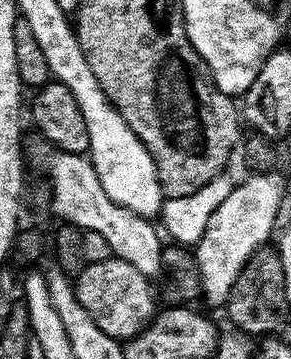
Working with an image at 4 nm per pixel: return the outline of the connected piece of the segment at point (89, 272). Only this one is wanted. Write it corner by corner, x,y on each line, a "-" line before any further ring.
116,258
86,264
85,269
75,278
79,306
83,306
83,310
87,310
87,314
91,314
91,322
95,322
95,326
99,326
99,330
103,330
103,334
107,334
118,342
127,341
130,337
143,331
158,311
159,303
157,304
156,298
153,297
153,288
149,284
152,284
150,277
139,274
139,270
135,270
135,266
131,266
131,262

